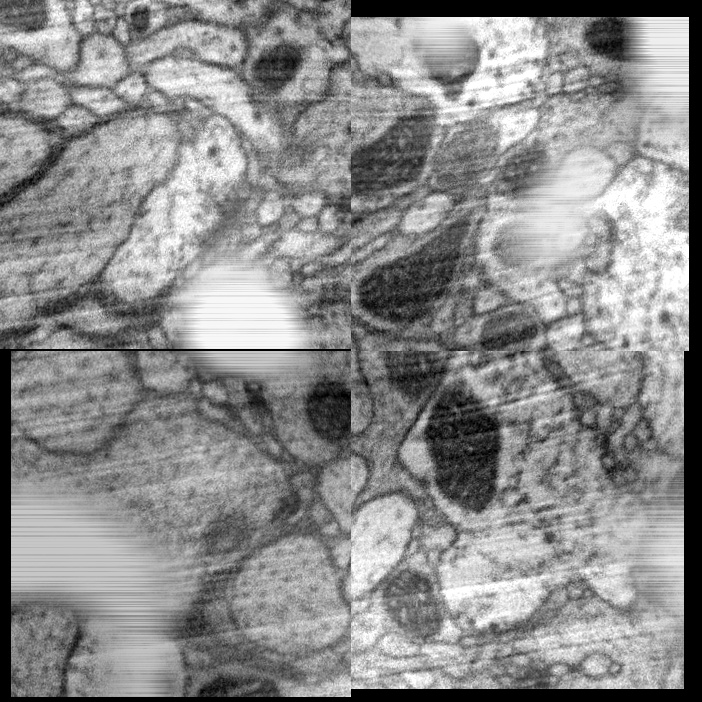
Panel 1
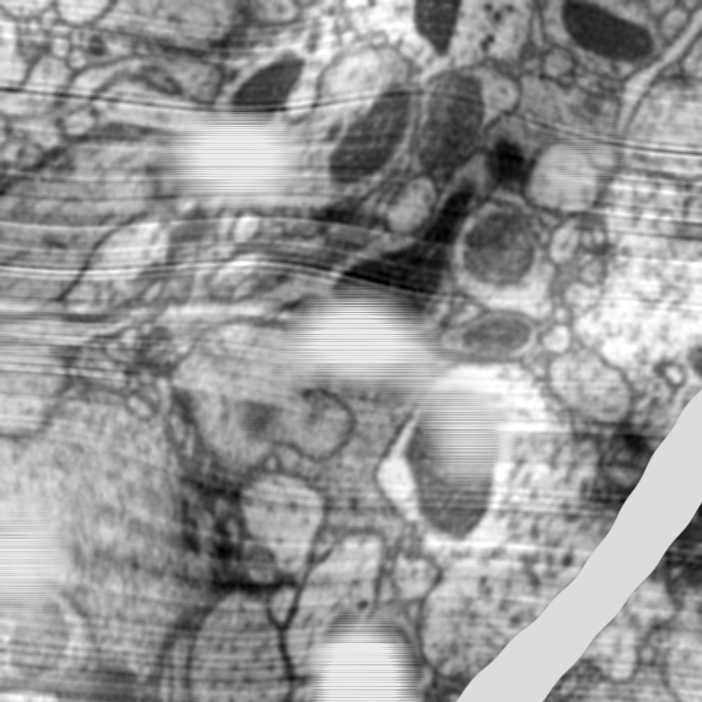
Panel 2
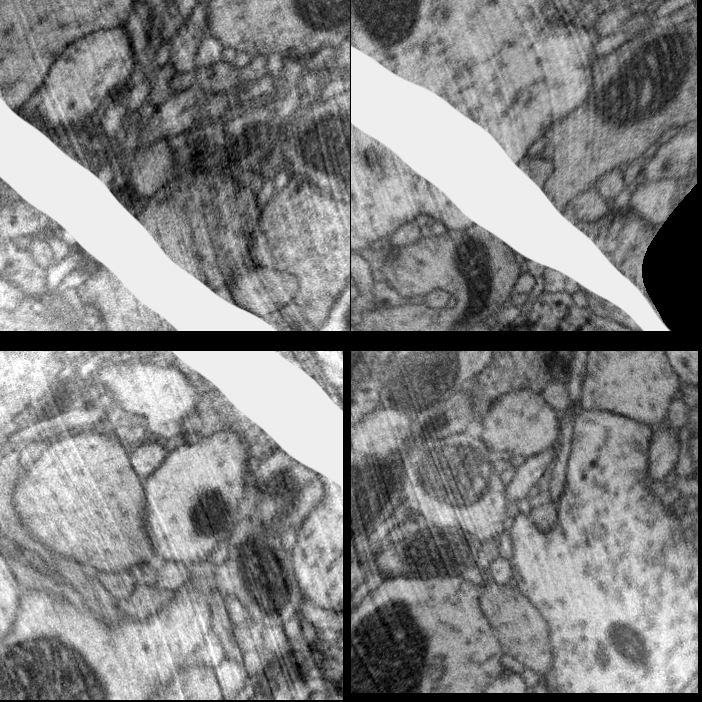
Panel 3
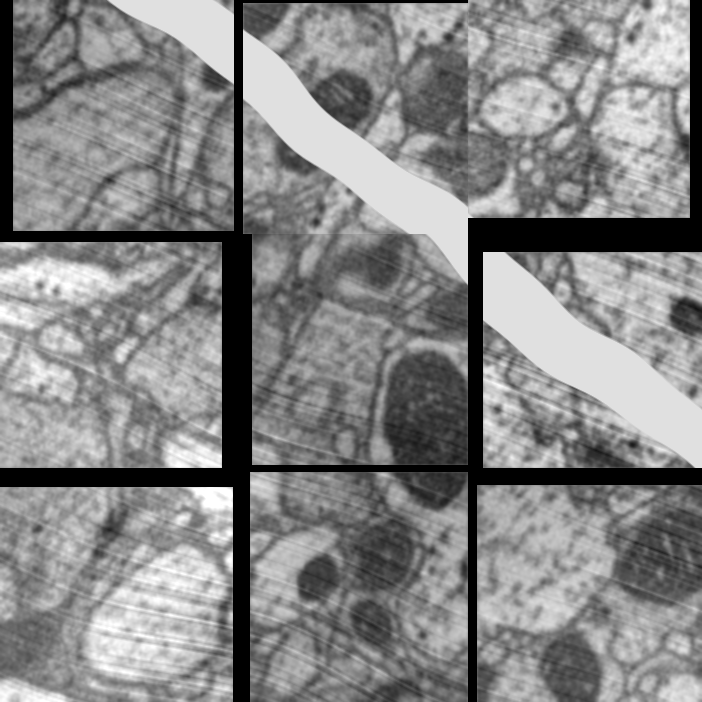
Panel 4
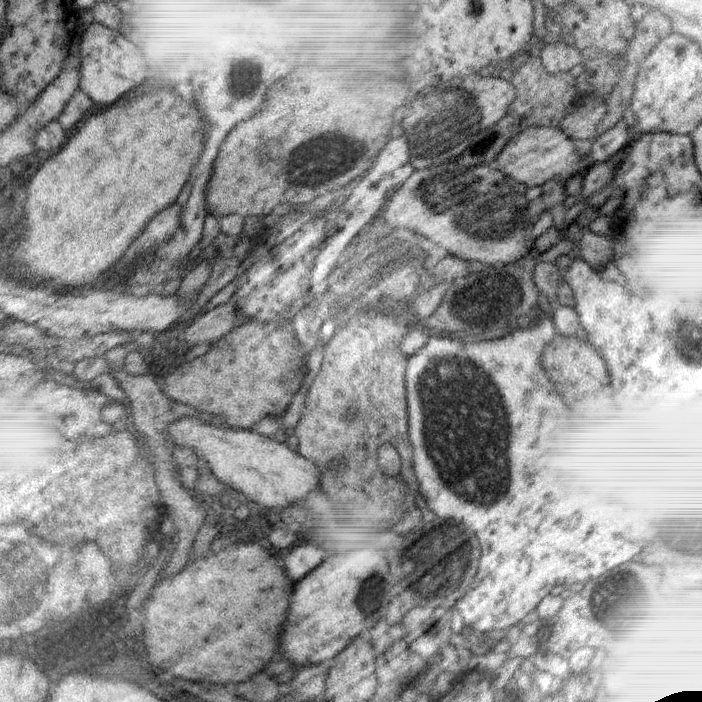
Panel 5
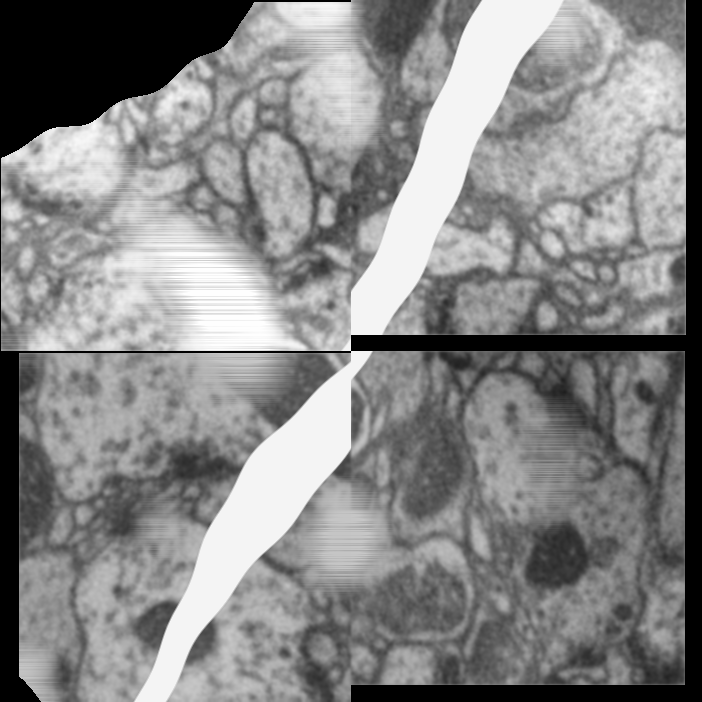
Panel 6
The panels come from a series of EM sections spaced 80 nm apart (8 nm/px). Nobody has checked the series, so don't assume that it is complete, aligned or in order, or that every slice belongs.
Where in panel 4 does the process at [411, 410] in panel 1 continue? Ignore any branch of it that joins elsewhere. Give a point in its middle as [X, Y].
[338, 344]

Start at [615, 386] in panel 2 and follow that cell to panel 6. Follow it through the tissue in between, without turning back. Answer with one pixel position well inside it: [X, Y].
[294, 538]

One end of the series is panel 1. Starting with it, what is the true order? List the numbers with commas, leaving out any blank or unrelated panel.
1, 2, 3, 4, 5, 6

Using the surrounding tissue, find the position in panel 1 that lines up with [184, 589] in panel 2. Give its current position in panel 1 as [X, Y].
[233, 531]

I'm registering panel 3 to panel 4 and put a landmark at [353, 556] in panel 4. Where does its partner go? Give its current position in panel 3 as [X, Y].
[246, 494]

